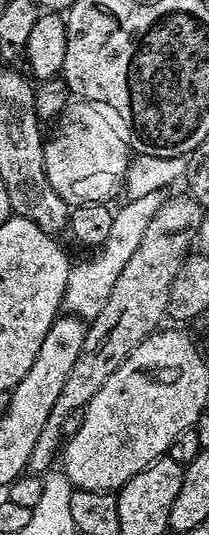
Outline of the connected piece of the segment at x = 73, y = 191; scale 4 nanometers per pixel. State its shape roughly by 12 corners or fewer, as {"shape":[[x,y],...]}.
{"shape":[[74,99],[44,144],[52,191],[70,207],[125,186],[126,124]]}

